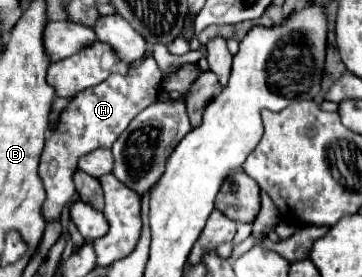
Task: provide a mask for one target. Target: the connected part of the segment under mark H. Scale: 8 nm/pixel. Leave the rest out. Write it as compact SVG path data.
M145 57L141 65L131 65L129 75L113 75L73 97L73 101L61 113L61 127L47 137L39 161L39 175L47 193L41 207L45 223L59 221L65 203L75 195L73 169L77 165L77 159L97 147L111 147L115 139L127 129L131 119L147 105L157 101L159 89L161 73L157 69L157 63L153 57Z

